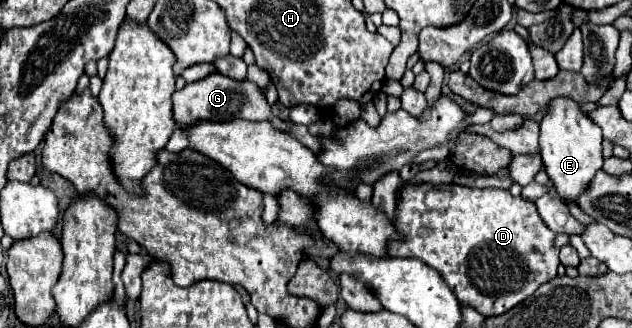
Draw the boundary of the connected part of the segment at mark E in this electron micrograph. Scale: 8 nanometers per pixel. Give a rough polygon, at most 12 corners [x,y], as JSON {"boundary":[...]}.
{"boundary":[[555,98],[539,134],[543,168],[577,204],[601,170],[601,128]]}

